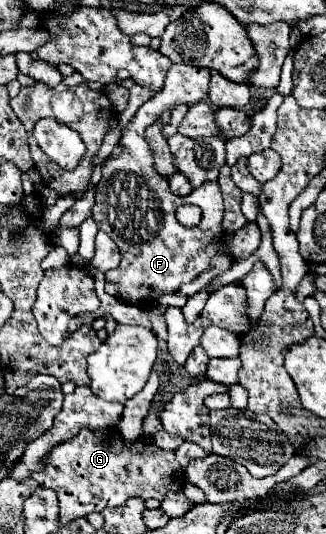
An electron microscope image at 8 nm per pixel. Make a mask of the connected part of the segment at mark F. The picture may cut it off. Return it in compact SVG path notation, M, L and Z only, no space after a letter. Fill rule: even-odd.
M172 64L166 80L164 80L164 88L146 104L142 104L134 116L134 120L130 120L128 128L122 132L120 138L120 146L126 150L124 154L118 156L110 156L108 162L102 166L102 180L96 186L96 194L94 194L94 208L92 208L92 220L98 224L98 228L102 232L106 232L120 248L122 260L120 266L106 272L106 292L114 298L118 298L120 302L126 304L134 304L134 306L142 306L144 304L152 304L156 302L160 296L164 294L174 294L180 290L182 284L192 282L194 278L198 278L202 272L210 270L212 264L212 256L216 256L222 246L224 246L224 236L222 234L222 216L224 216L224 204L222 204L222 194L218 190L218 182L205 182L194 190L194 194L190 196L174 196L170 194L168 182L166 178L162 178L152 164L152 152L146 146L144 140L144 130L146 126L154 124L156 116L160 116L164 110L172 110L176 104L192 104L192 102L200 102L206 98L206 90L208 90L208 82L210 82L210 70L206 68L194 68L194 66L186 66L186 64ZM180 204L196 204L202 208L202 222L194 228L184 228L182 224L178 224L174 210Z

